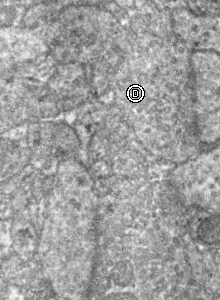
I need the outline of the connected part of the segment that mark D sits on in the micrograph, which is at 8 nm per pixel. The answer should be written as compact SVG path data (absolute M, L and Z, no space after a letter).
M150 31L133 33L133 43L121 62L112 71L110 89L113 103L123 113L139 142L153 155L179 165L194 158L204 145L198 135L194 111L193 77L190 64L191 50L175 34L160 38Z

